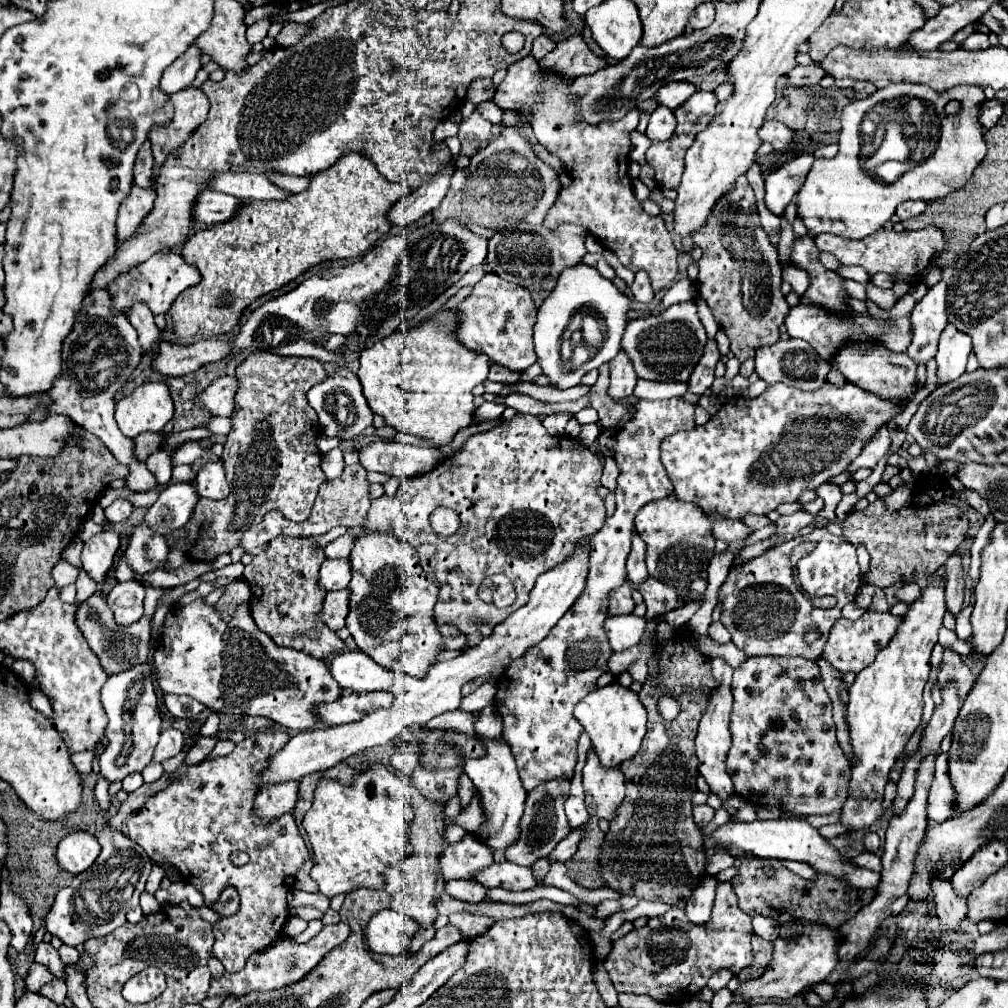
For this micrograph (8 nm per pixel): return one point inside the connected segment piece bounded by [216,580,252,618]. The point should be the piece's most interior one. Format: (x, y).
(238, 592)

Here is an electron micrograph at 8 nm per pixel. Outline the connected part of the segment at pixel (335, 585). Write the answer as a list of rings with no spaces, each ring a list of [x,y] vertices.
[[[348,558],[346,560],[326,560],[320,568],[320,588],[324,592],[330,590],[344,590],[350,582],[352,574],[350,574],[350,566],[348,566]]]

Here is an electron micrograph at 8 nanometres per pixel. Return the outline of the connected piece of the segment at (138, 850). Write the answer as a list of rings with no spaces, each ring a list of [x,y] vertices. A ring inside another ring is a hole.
[[[106,820],[102,822],[96,838],[102,844],[102,852],[92,864],[92,870],[80,872],[74,876],[70,886],[60,890],[52,910],[46,916],[46,930],[68,946],[80,946],[92,936],[106,936],[122,926],[126,922],[126,912],[138,906],[140,894],[144,892],[144,884],[152,868],[152,862],[148,854],[144,854],[142,846],[132,842],[122,832],[112,830]]]

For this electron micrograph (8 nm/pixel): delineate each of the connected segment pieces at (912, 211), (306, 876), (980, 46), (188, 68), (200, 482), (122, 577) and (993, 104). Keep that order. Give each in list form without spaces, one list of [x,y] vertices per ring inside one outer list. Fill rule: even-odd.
[[[906,200],[896,208],[896,214],[900,220],[908,220],[912,216],[918,216],[926,208],[926,202],[922,200]]]
[[[306,864],[306,866],[300,868],[300,874],[296,874],[296,884],[294,884],[294,888],[304,890],[304,892],[318,892],[316,882],[310,878],[310,868],[312,868],[312,864]]]
[[[975,32],[971,34],[962,44],[961,48],[966,50],[985,50],[991,46],[988,34]]]
[[[190,46],[180,58],[176,58],[162,74],[160,78],[160,90],[164,94],[174,94],[174,92],[180,92],[184,88],[188,88],[198,72],[198,68],[202,66],[200,64],[200,50],[196,46]]]
[[[208,462],[206,466],[202,466],[196,474],[196,486],[202,498],[212,498],[212,500],[228,498],[230,486],[226,482],[222,462]]]
[[[120,560],[118,566],[116,566],[116,580],[118,580],[118,582],[130,582],[130,580],[136,580],[136,578],[138,578],[138,574],[134,574],[134,572],[130,570],[128,562],[126,562],[126,560]]]
[[[986,100],[982,106],[980,106],[980,116],[978,116],[978,120],[980,120],[980,124],[988,130],[988,128],[992,128],[998,120],[1000,120],[1000,116],[1002,116],[1002,102],[1000,100]]]

